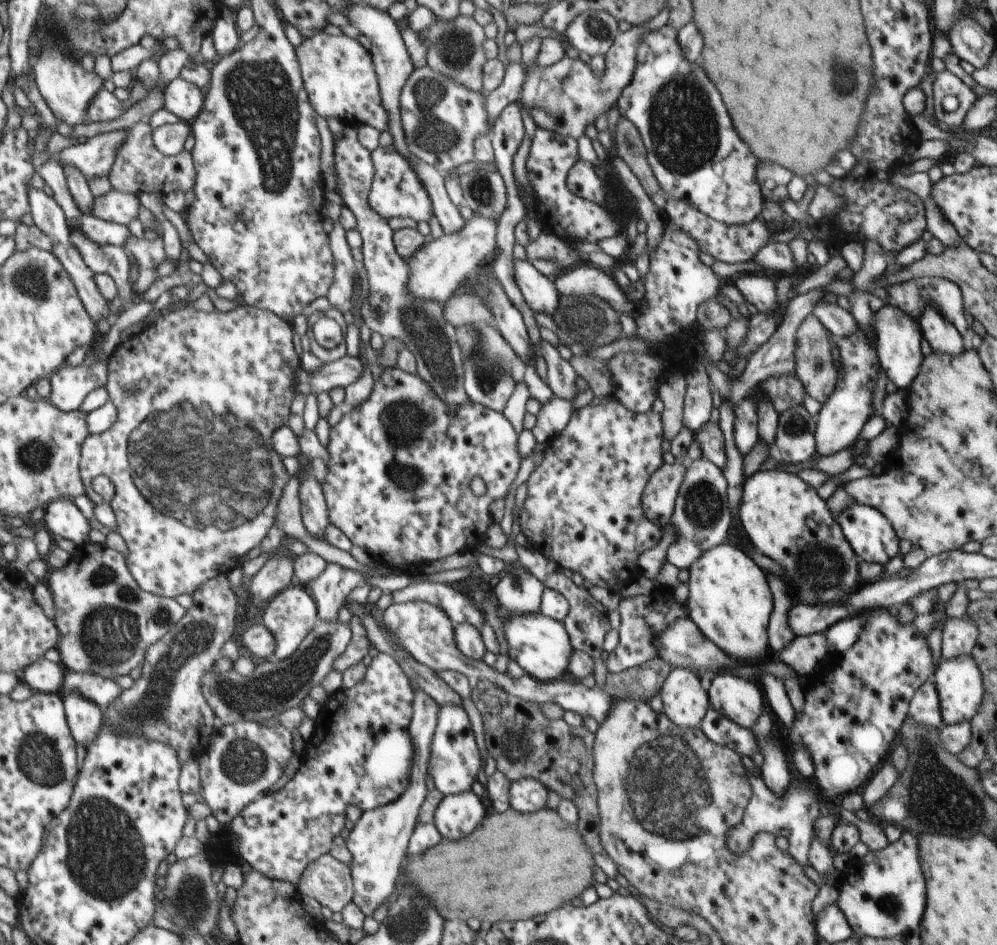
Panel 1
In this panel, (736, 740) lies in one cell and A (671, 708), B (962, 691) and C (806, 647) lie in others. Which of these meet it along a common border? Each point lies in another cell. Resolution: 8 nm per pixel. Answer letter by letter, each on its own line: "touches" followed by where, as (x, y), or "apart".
A: touches (704, 714)
B: apart
C: apart

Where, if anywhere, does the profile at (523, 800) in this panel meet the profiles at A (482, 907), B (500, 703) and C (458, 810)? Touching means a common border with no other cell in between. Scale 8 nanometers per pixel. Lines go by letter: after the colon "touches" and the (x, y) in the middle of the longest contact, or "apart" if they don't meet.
A: touches (526, 812)
B: touches (535, 779)
C: apart

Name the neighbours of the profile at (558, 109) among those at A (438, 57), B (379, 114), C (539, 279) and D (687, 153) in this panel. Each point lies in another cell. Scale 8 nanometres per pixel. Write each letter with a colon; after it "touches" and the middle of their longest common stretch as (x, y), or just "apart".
A: apart
B: apart
C: apart
D: touches (635, 58)

